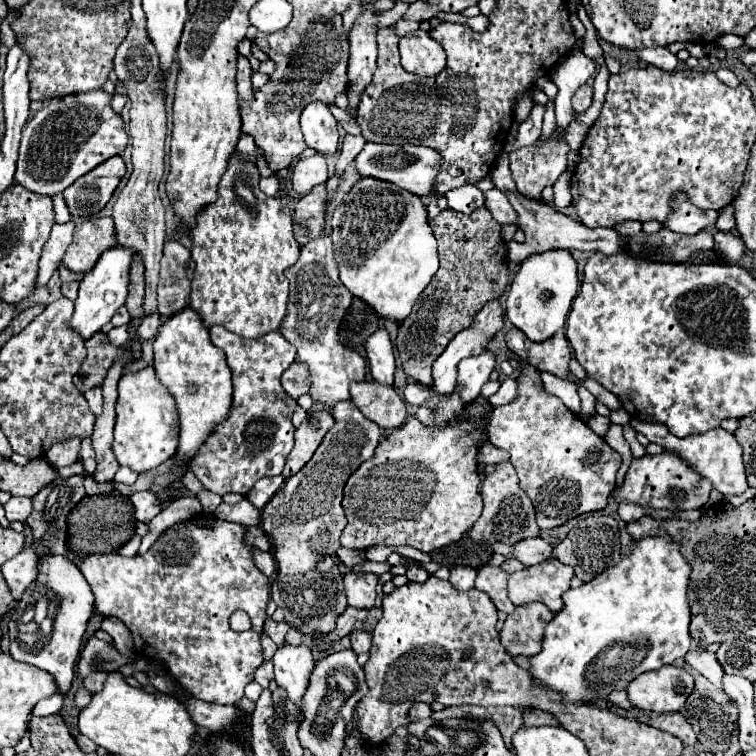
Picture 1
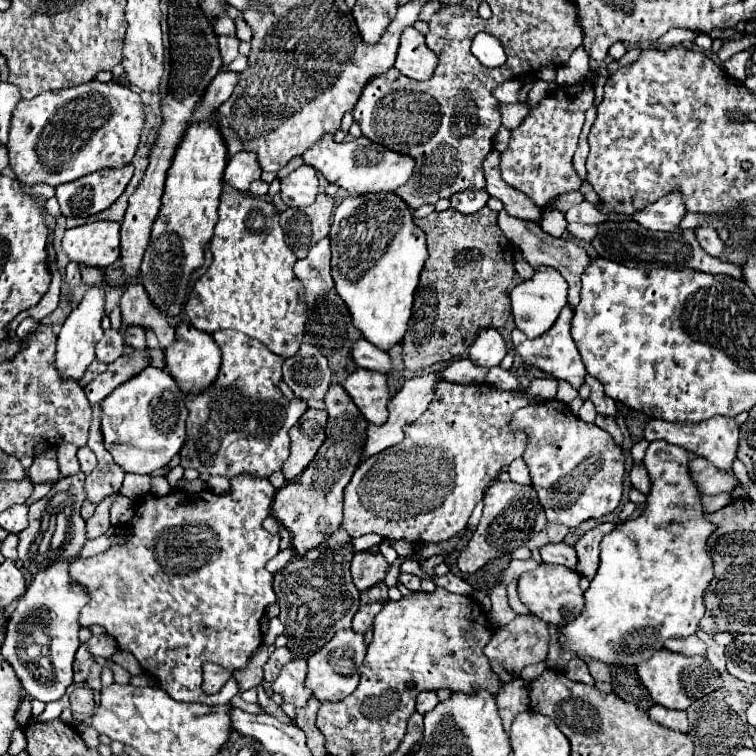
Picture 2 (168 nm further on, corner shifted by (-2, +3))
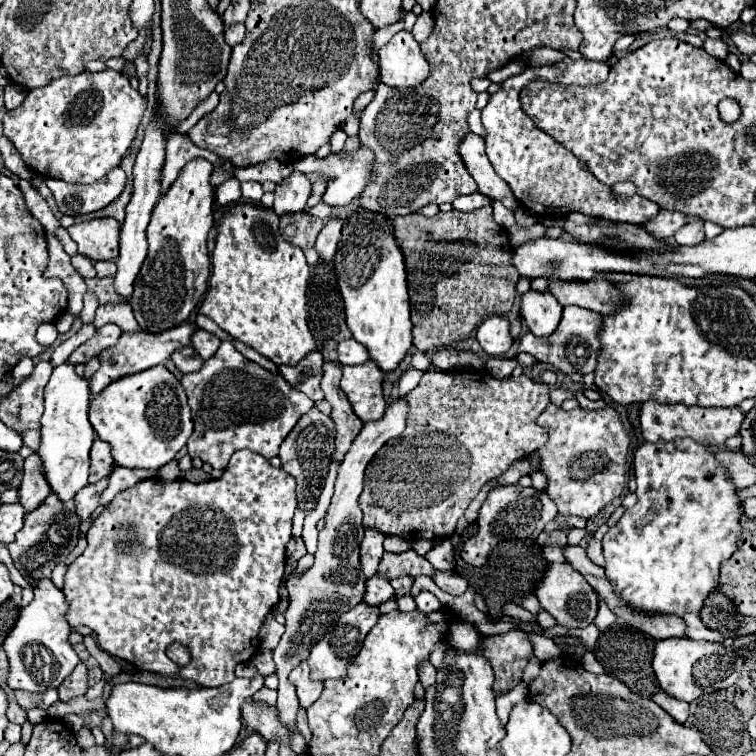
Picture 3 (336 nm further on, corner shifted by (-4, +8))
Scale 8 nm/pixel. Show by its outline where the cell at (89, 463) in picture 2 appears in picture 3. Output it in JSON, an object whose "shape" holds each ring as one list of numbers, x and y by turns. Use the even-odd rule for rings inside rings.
{"shape":[[95,438,93,448,91,448,91,472,89,472,89,482,99,482,103,476,109,474,113,468,113,458,111,458,111,448,107,442,101,438]]}

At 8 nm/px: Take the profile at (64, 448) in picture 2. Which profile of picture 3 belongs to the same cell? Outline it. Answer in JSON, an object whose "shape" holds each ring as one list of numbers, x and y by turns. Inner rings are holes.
{"shape":[[65,360,53,368,53,374,45,386,45,412,41,418,41,448,39,456,43,460,45,478,53,492,59,494,63,502,71,500,85,484,89,476,89,450,95,438,95,430,89,422,89,380,75,372,77,364]]}

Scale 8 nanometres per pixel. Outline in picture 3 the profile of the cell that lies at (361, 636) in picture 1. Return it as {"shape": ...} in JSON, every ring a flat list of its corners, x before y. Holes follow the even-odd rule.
{"shape":[[375,574,373,578,367,580,367,592,365,592,363,602,369,604,369,606,379,606,379,604,387,602,393,594,395,594,395,592,393,592,389,580,385,580,383,576]]}

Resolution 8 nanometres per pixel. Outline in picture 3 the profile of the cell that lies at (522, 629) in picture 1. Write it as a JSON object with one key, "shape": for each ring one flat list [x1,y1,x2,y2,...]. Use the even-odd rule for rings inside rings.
{"shape":[[511,628,505,634,485,636,481,640,481,652,493,668,493,690,499,694,511,690,521,682,523,670,533,658,533,644,525,630]]}

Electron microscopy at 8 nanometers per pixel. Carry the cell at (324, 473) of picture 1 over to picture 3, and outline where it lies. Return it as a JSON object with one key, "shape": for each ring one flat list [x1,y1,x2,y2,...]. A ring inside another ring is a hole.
{"shape":[[325,360,321,390,325,392,325,400,331,404,329,416,337,428,335,452,333,452,333,462,337,464,343,460,345,452,351,448,351,442,355,440,355,436,363,426,363,422,357,418,357,414,351,410,351,404,347,402,347,396,339,386,339,378,341,378,341,366]]}

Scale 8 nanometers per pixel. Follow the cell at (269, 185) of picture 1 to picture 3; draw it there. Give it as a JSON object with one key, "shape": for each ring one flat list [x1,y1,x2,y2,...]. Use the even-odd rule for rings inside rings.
{"shape":[[241,182,241,194,247,202,259,202,263,196,263,188,259,182]]}

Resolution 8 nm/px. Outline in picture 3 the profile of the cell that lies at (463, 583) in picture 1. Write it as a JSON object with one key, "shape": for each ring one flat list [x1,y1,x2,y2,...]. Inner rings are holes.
{"shape":[[435,570,435,572,433,572,433,582,435,582,441,590,445,590,445,592,449,592,449,594,455,594,455,596,459,596,459,594,463,594,463,592,467,590,467,580,465,580,463,576,459,576,459,574,455,574,455,572]]}

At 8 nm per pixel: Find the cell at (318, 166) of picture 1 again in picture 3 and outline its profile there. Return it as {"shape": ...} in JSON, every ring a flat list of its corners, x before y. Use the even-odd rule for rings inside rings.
{"shape":[[291,172,281,184,275,188,273,210,281,216,285,212,299,212,307,206,311,196,311,180,303,172]]}

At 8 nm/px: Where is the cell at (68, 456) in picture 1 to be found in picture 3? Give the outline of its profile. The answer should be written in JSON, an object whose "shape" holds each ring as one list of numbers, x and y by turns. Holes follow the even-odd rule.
{"shape":[[33,452,29,458,25,458,23,482,19,486,21,506,25,512,31,512,49,496,49,492,51,486,47,486,47,478,43,478,43,470,39,470,39,454]]}

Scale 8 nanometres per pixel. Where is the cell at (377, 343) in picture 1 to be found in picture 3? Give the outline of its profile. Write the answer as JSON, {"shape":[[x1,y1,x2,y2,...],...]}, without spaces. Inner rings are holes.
{"shape":[[353,338,339,342,337,352,339,352,341,364,363,364,363,362,371,360,371,356,367,354,367,348,361,346,361,342,355,342]]}

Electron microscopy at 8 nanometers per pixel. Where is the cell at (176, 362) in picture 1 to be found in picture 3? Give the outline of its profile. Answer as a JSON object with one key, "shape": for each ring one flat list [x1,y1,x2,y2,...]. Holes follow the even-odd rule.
{"shape":[[195,330,195,334,191,336,191,346,201,356,201,360,209,360,217,352,219,344,221,344,221,340,205,330]]}

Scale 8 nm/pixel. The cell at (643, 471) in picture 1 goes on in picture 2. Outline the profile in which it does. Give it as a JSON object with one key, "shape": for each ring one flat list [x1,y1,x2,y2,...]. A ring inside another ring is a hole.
{"shape":[[693,457,691,475,697,481,697,485,701,487,701,491,707,495,731,493,739,485,733,471,721,471,713,467,713,463,705,461,703,457]]}

